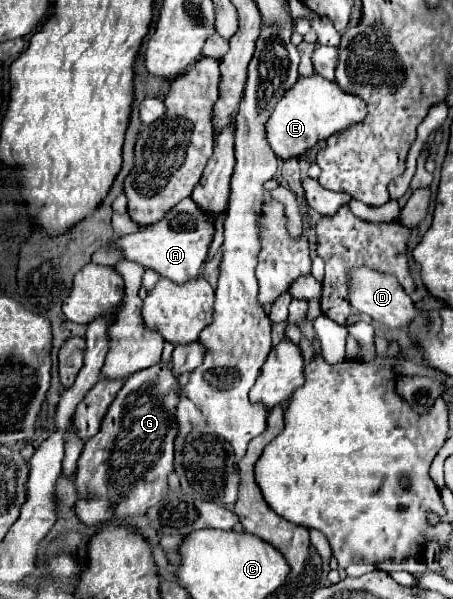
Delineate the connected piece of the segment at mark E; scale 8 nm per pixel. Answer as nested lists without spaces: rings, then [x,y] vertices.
[[[319,74],[299,78],[297,84],[277,102],[271,116],[265,122],[265,138],[279,156],[279,160],[299,158],[319,140],[327,140],[331,134],[357,124],[367,114],[367,106],[357,96],[343,92],[335,82],[325,80]]]

